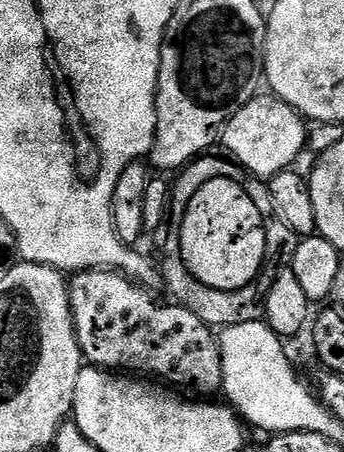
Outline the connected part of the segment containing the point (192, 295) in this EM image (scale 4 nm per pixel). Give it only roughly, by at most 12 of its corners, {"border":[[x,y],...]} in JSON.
{"border":[[202,155],[178,173],[159,278],[168,299],[215,330],[258,322],[260,299],[201,284],[180,252],[189,201],[236,172]]}

